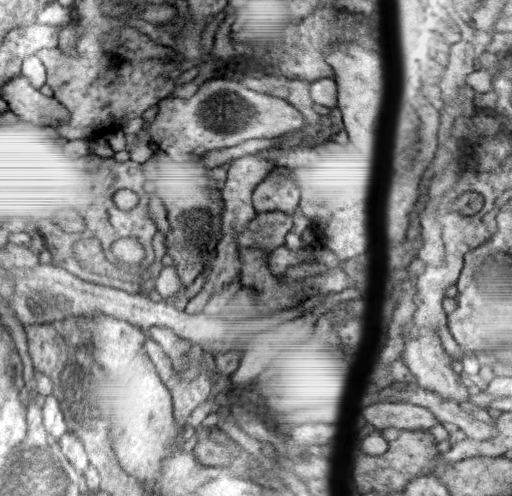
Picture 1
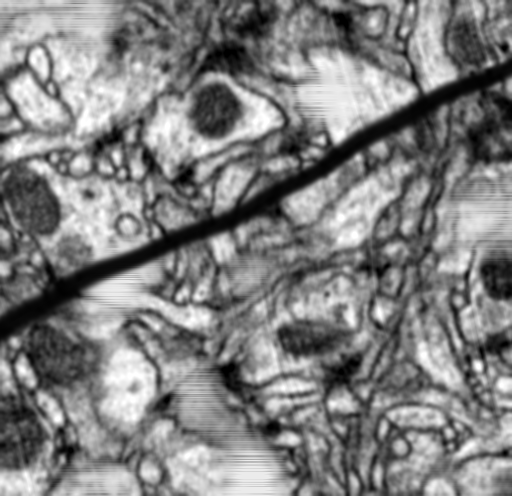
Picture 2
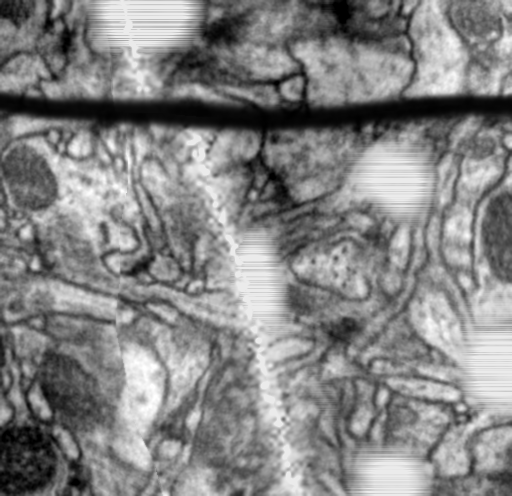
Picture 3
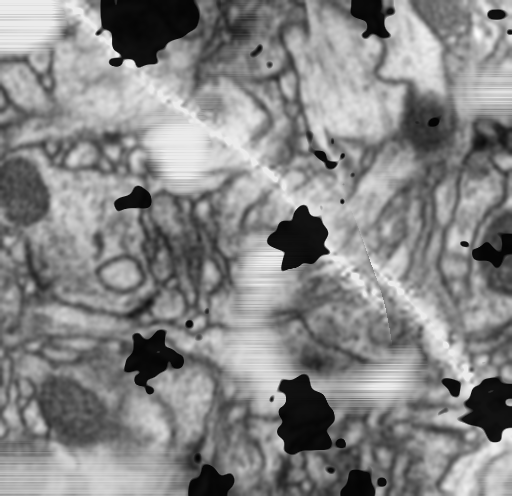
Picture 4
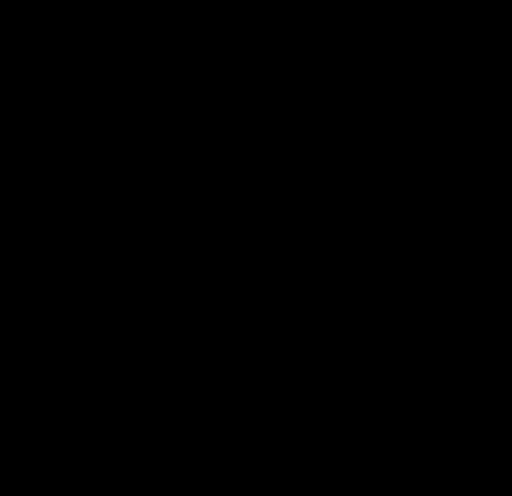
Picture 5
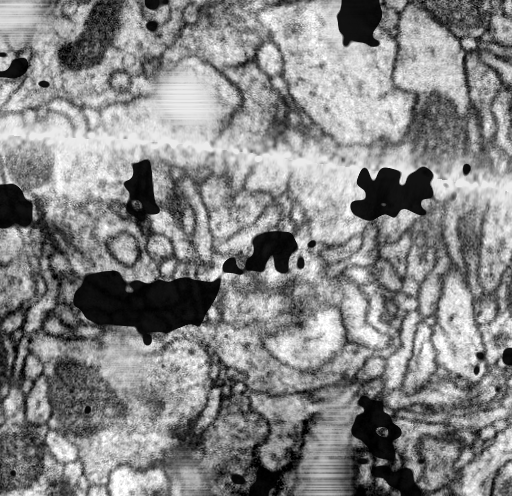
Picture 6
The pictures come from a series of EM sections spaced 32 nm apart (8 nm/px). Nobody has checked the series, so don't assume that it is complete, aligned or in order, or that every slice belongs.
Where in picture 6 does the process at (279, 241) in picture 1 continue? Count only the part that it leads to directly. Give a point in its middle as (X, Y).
(229, 212)

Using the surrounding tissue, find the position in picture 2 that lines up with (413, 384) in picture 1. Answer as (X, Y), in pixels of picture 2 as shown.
(425, 384)

